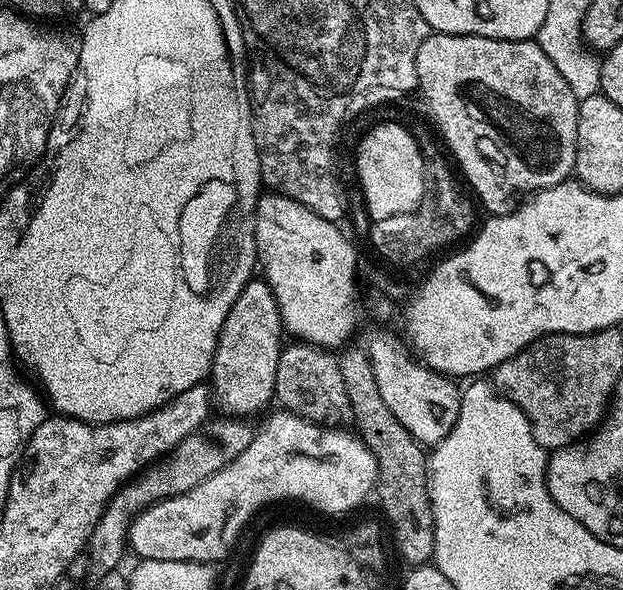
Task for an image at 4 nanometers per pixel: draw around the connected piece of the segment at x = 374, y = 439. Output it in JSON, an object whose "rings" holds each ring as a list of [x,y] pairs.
{"rings":[[[349,346],[337,356],[339,374],[343,374],[343,386],[347,386],[349,411],[357,419],[356,433],[377,459],[377,486],[375,496],[381,499],[381,508],[389,519],[397,552],[406,560],[406,565],[416,566],[432,561],[435,550],[433,507],[429,501],[429,469],[427,452],[423,445],[387,410],[375,386],[375,370],[364,347]]]}

